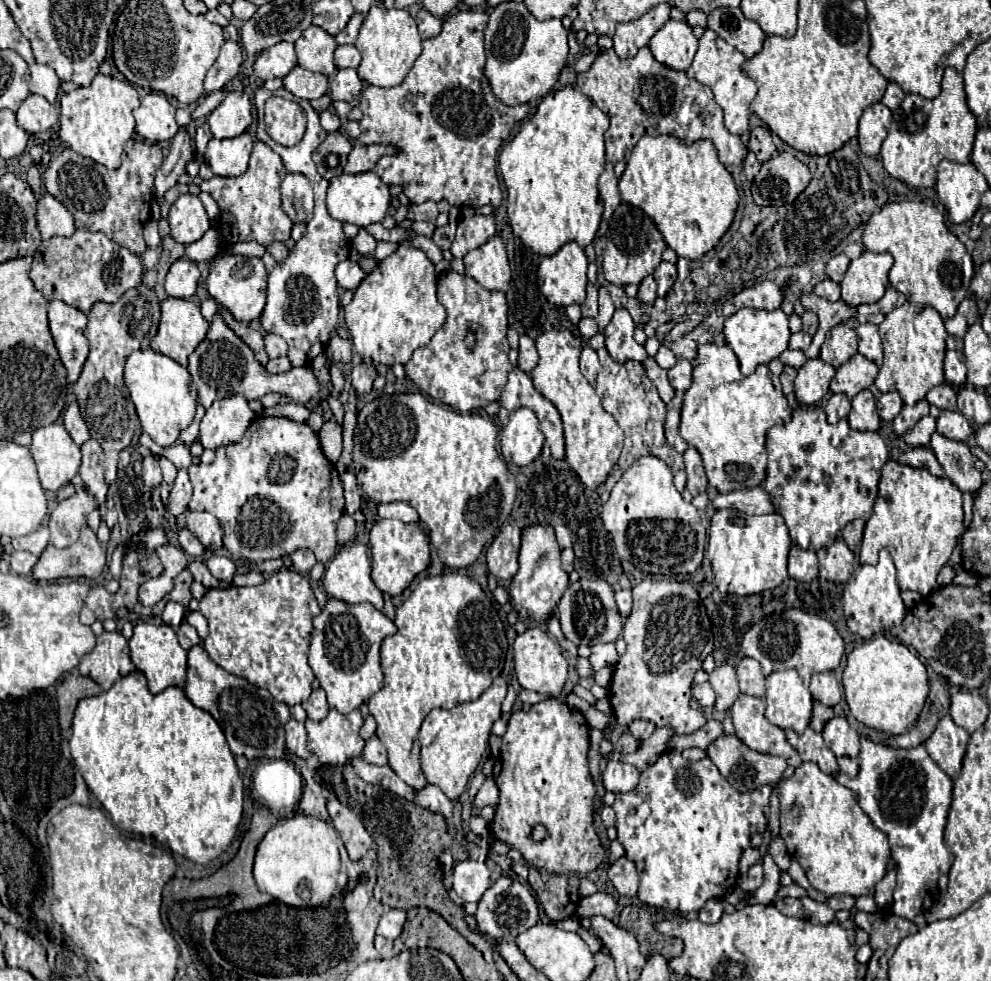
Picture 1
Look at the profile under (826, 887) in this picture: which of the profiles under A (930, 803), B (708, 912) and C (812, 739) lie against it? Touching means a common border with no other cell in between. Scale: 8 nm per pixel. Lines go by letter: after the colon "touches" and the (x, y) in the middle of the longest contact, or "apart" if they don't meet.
A: touches (871, 820)
B: apart
C: touches (818, 767)

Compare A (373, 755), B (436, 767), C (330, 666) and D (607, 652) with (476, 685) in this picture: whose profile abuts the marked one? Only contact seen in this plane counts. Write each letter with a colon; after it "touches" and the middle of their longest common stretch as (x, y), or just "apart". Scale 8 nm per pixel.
A: touches (385, 748)
B: touches (436, 707)
C: touches (380, 661)
D: apart

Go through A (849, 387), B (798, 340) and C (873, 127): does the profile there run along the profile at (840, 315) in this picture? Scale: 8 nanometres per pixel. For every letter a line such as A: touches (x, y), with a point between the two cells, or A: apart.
A: apart
B: touches (809, 344)
C: apart

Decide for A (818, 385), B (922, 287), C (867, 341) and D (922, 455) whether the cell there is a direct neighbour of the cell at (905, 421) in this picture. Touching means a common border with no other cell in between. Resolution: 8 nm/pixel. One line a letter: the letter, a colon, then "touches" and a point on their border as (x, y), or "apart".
A: apart
B: apart
C: apart
D: apart

